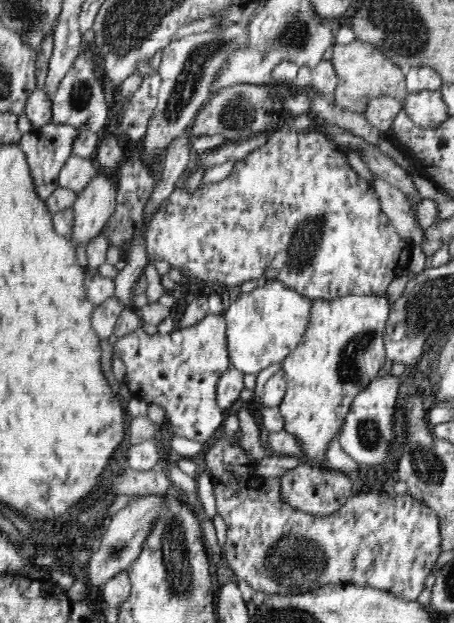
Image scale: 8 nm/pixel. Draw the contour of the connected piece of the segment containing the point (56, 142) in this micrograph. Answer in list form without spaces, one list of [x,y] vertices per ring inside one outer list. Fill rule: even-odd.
[[[51,121],[38,128],[32,128],[31,133],[22,133],[18,146],[26,155],[26,161],[30,167],[30,175],[33,178],[36,194],[42,201],[46,201],[51,197],[60,183],[58,182],[59,172],[66,159],[71,155],[71,143],[76,137],[76,130],[70,125],[63,125],[55,121]]]

